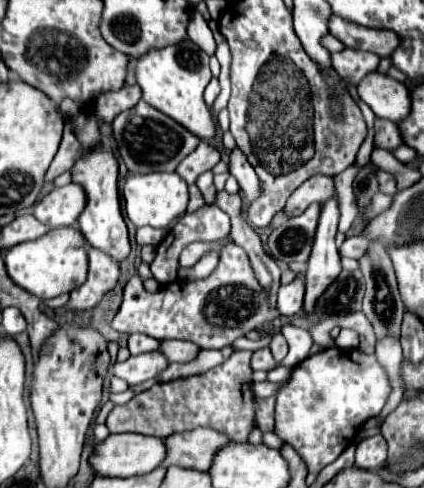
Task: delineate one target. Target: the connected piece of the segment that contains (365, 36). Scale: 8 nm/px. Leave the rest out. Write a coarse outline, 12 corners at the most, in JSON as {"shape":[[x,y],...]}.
{"shape":[[331,16],[329,30],[347,48],[387,58],[397,34]]}

